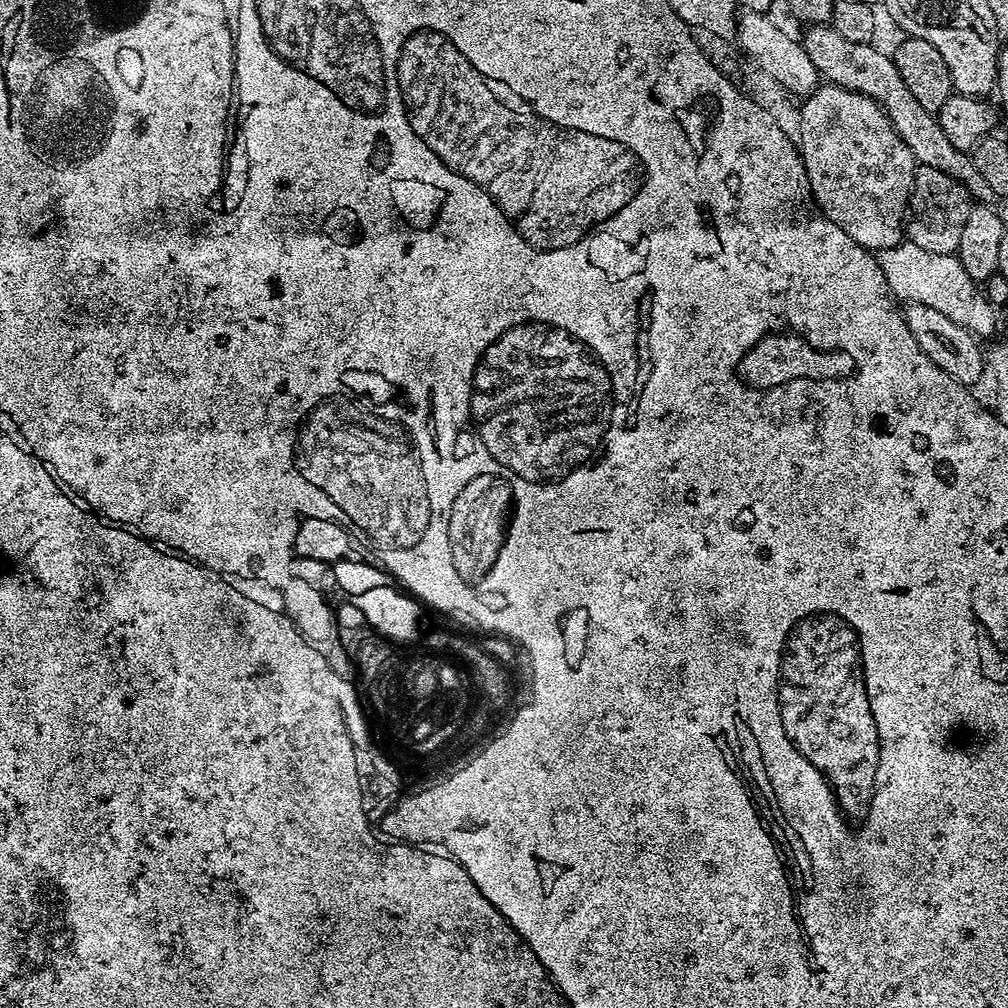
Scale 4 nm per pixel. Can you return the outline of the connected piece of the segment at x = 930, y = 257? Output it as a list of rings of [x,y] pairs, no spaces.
[[[901,242],[893,248],[879,249],[878,259],[888,290],[897,301],[931,306],[977,338],[985,338],[995,330],[997,309],[984,295],[981,285],[966,274],[959,255],[930,254],[922,246]]]

